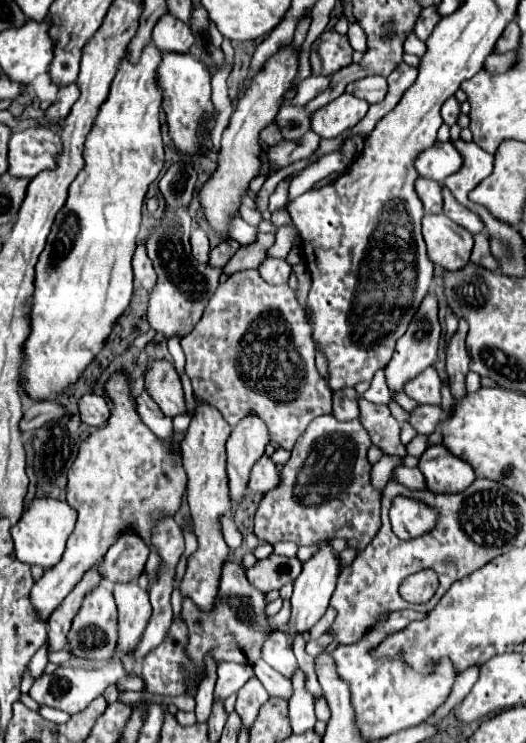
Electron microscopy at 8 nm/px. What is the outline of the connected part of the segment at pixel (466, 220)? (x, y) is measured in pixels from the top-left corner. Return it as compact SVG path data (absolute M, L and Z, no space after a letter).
M443 187L443 201L445 201L443 211L445 211L445 215L447 215L451 221L455 221L457 225L465 227L465 229L467 229L469 233L473 233L473 235L483 231L481 219L479 219L473 211L469 211L467 207L459 205L459 201L451 195L451 191L449 191L447 187Z

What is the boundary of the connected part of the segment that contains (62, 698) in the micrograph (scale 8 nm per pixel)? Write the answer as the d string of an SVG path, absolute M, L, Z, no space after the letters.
M113 661L109 665L103 665L99 669L73 669L73 667L57 667L51 675L41 675L29 695L37 701L37 703L45 703L49 707L55 707L55 709L61 709L69 715L73 713L81 713L83 709L87 709L87 705L97 699L109 685L113 685L119 677L123 677L125 671L123 671L123 665L119 661Z

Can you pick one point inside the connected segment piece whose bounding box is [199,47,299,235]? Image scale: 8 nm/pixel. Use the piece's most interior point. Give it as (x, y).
(239, 157)

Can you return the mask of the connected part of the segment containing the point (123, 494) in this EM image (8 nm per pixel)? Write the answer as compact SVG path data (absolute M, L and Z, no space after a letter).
M115 373L109 379L107 393L113 399L111 417L103 429L97 429L83 441L83 445L79 447L77 459L67 473L67 477L69 477L67 503L77 509L75 531L67 541L67 549L65 549L59 565L53 569L47 569L45 575L39 581L35 581L35 585L31 587L31 605L37 613L37 619L41 619L41 621L49 619L49 615L61 605L61 601L81 581L81 577L85 575L85 569L91 569L93 565L97 565L103 559L103 555L107 553L107 549L117 541L117 537L127 527L137 529L137 533L143 537L143 541L149 543L149 529L153 525L153 519L157 519L159 513L173 515L179 509L181 497L187 487L187 477L185 477L183 465L181 465L179 457L175 455L175 451L171 451L171 447L165 447L149 431L149 427L139 419L139 415L135 411L133 393L129 389L129 381L127 381L125 373Z

